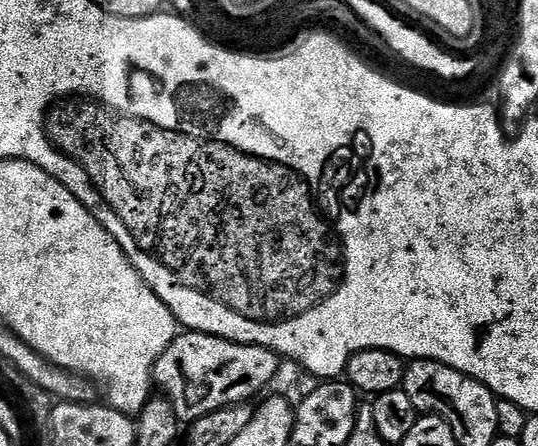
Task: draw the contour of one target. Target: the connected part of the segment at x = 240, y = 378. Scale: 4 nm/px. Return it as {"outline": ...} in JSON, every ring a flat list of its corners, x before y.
{"outline":[[183,331,160,355,153,370,158,392,177,411,180,422,190,423,230,405,246,405,279,373,281,358,271,349,226,341,208,333]]}

